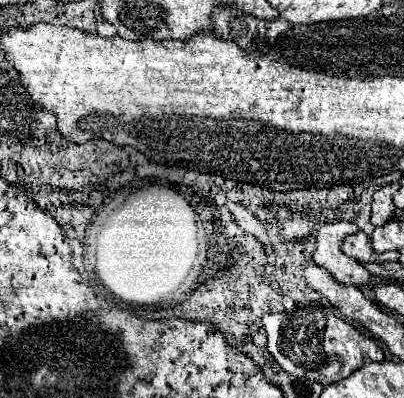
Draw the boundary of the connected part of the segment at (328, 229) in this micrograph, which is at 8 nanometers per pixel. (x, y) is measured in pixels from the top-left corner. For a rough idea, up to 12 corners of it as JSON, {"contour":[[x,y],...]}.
{"contour":[[352,222],[324,224],[312,256],[342,284],[364,286],[372,274],[340,252]]}

